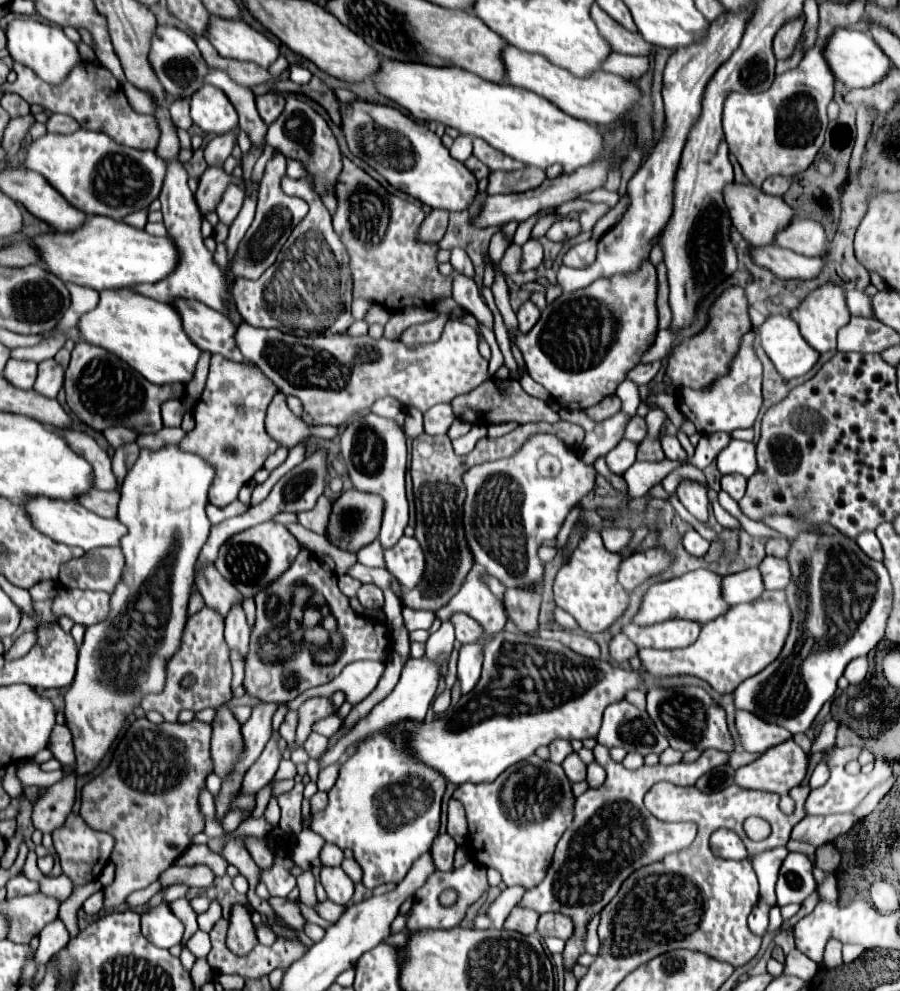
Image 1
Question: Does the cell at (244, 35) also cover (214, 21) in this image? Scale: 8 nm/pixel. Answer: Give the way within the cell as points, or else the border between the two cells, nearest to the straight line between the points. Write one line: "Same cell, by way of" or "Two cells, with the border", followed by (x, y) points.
Same cell, by way of (229, 25)

